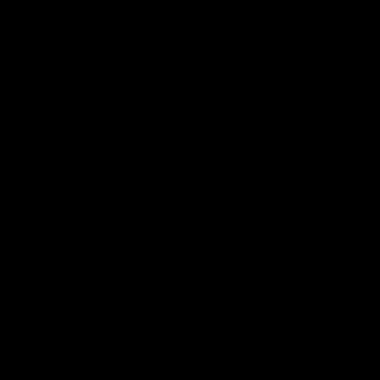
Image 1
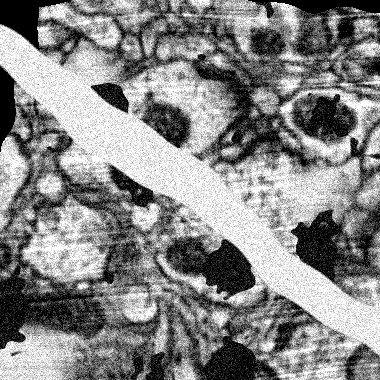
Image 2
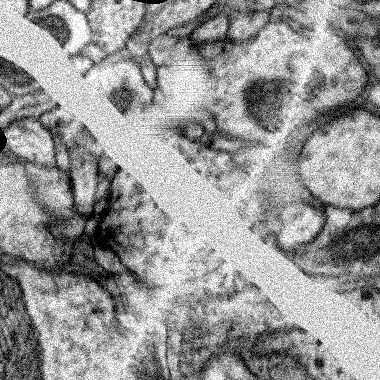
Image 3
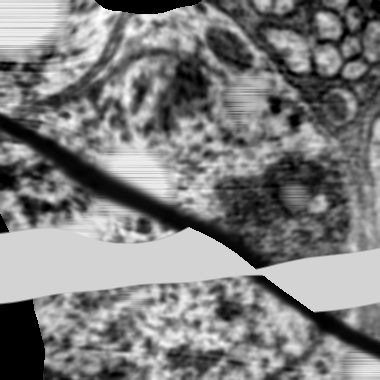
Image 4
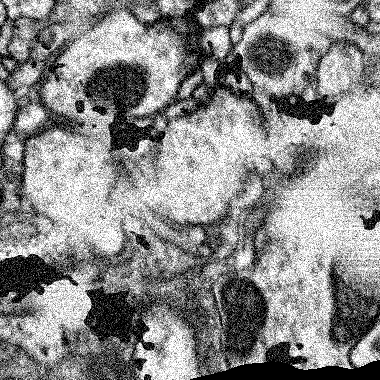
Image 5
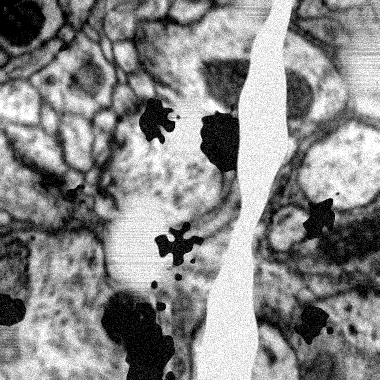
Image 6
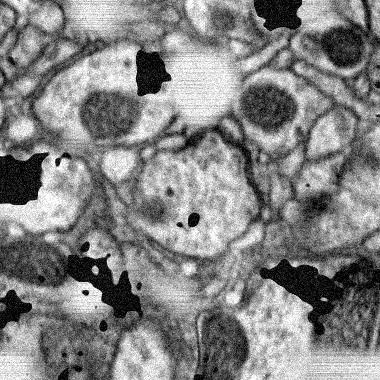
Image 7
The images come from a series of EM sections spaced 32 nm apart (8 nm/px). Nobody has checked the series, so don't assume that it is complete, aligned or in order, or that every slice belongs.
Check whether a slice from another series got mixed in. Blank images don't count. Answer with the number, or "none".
4

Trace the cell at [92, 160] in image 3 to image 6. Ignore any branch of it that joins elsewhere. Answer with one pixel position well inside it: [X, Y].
[75, 128]

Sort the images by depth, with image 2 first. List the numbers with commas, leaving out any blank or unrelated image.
2, 7, 5, 6, 3

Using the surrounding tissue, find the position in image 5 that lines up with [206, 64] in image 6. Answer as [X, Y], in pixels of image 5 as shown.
[144, 62]

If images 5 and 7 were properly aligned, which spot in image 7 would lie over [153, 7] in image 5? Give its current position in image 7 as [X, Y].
[160, 38]

